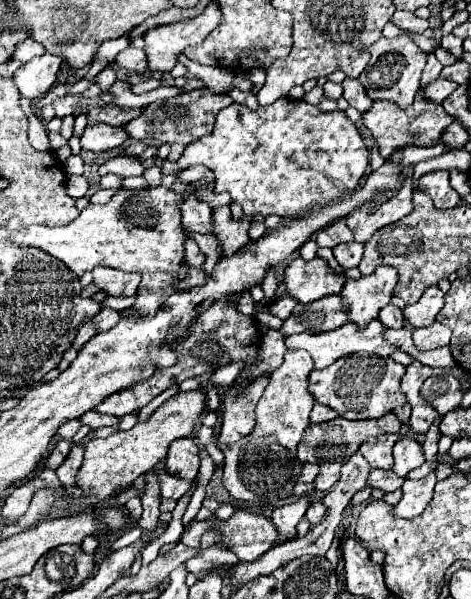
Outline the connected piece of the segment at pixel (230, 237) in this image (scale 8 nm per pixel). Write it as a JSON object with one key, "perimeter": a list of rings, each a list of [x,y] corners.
{"perimeter":[[[219,206],[213,210],[213,234],[223,248],[223,256],[235,254],[235,250],[243,248],[249,242],[247,232],[251,222],[253,218],[247,214],[243,214],[241,220],[233,220],[229,206]]]}

